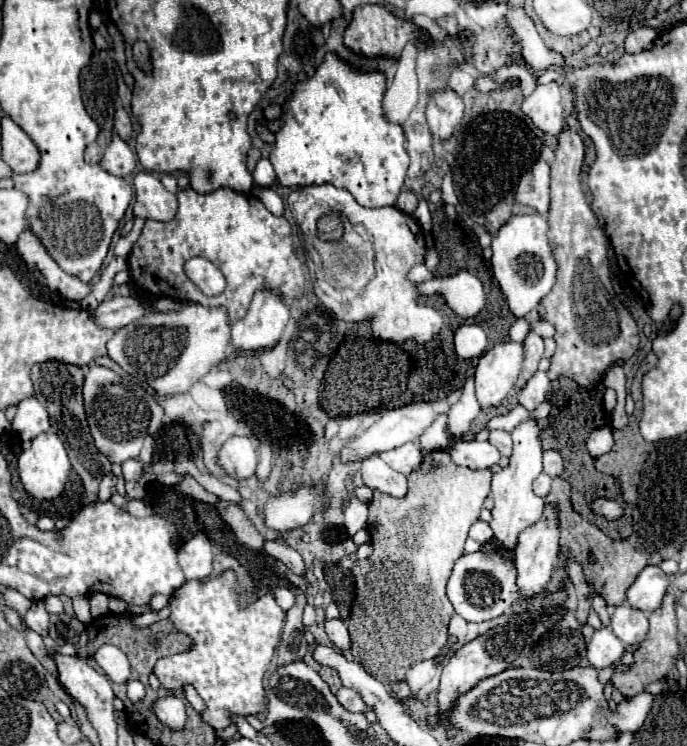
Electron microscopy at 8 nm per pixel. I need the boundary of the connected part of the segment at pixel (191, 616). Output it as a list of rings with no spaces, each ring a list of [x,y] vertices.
[[[224,572],[206,582],[192,580],[178,588],[170,598],[172,612],[168,618],[180,632],[192,636],[194,648],[184,654],[160,658],[154,666],[154,674],[164,688],[180,690],[184,682],[196,688],[208,706],[204,720],[214,730],[226,728],[230,714],[256,714],[262,710],[266,696],[262,678],[270,666],[286,616],[272,594],[258,598],[248,608],[238,608],[236,596],[232,572]]]

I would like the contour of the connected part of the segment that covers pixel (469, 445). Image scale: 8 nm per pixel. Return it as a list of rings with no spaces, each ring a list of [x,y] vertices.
[[[462,440],[462,442],[450,442],[446,448],[452,456],[452,460],[460,466],[468,466],[474,470],[492,468],[500,460],[500,452],[490,442],[478,442],[478,440]]]

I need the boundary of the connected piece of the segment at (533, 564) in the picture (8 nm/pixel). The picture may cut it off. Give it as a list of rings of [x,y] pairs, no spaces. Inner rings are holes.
[[[546,506],[542,518],[528,526],[520,534],[520,544],[516,548],[516,568],[518,568],[518,584],[520,584],[520,604],[524,606],[526,600],[534,594],[544,592],[544,588],[555,590],[557,583],[552,579],[552,568],[554,560],[560,550],[560,514],[556,506]],[[556,584],[556,585],[555,585]]]

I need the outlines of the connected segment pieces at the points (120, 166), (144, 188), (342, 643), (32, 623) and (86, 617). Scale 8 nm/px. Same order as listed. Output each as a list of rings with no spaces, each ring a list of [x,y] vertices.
[[[118,132],[112,134],[112,142],[108,144],[100,164],[106,172],[110,172],[114,176],[128,176],[136,168],[136,158],[134,158],[128,142],[124,142],[118,136]]]
[[[138,172],[134,178],[134,188],[136,188],[134,216],[160,222],[172,220],[172,216],[176,216],[178,212],[176,194],[168,192],[154,172]]]
[[[340,618],[326,620],[326,634],[334,642],[336,648],[340,648],[340,650],[348,650],[350,648],[350,634],[348,634],[346,624]]]
[[[42,600],[32,602],[30,610],[24,614],[24,620],[26,620],[26,624],[28,624],[34,632],[38,632],[38,634],[42,634],[42,636],[48,634],[48,612],[46,612]]]
[[[80,596],[74,600],[74,612],[76,612],[76,618],[84,624],[90,624],[92,616],[90,616],[90,606],[88,606],[88,598],[86,596]]]

